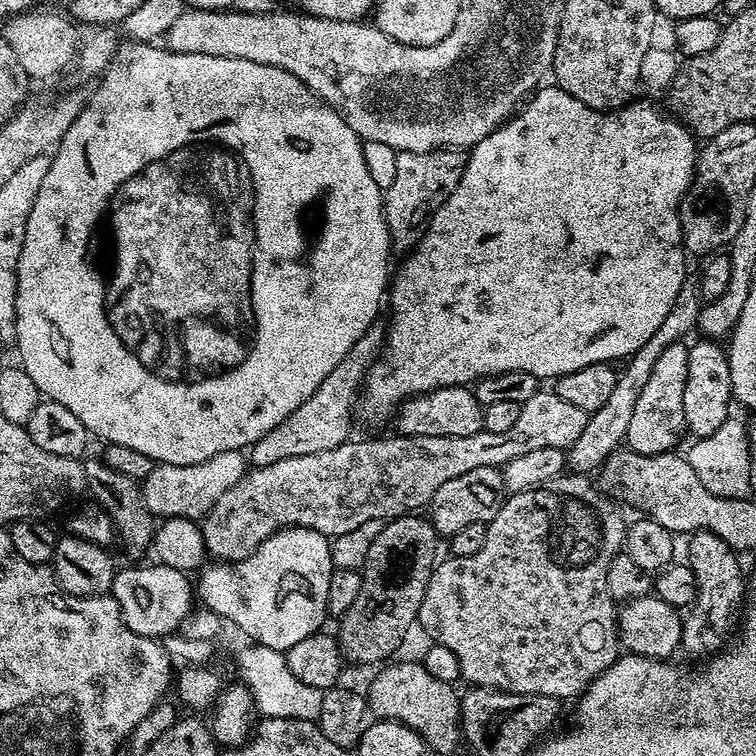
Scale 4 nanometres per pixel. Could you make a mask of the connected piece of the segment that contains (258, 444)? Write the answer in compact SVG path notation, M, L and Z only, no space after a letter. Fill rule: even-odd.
M373 322L364 331L362 338L354 342L346 358L342 358L342 362L338 362L338 366L334 366L334 370L330 370L326 378L322 378L322 386L318 386L318 390L314 390L314 394L310 394L310 398L306 398L306 402L302 402L298 410L291 412L285 420L277 422L274 430L262 434L262 438L251 444L246 452L247 459L255 467L261 468L282 458L302 458L302 454L322 454L322 450L334 450L334 446L347 444L350 439L348 426L352 422L352 402L355 398L357 401L358 391L368 368L380 355L385 344L385 325Z

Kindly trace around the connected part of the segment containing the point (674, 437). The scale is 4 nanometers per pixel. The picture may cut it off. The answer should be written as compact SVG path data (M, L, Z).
M684 342L674 343L663 350L654 363L650 380L642 388L642 394L635 403L631 415L626 444L633 452L643 456L653 456L671 452L683 436L686 436L684 414L682 410L682 393L686 391L686 366L688 365L689 345Z

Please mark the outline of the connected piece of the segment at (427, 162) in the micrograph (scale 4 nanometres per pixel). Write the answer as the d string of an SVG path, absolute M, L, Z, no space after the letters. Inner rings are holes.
M437 148L435 152L398 152L394 182L383 193L384 221L395 251L397 248L400 254L404 254L416 247L418 232L415 232L415 228L427 225L446 202L462 178L465 163L465 153L451 148Z

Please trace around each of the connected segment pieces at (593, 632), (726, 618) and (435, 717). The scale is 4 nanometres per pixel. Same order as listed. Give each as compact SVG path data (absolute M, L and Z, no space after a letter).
M564 474L559 477L557 486L531 488L525 492L513 492L505 499L498 514L488 523L486 542L482 542L482 550L470 554L470 558L458 558L449 555L448 560L441 559L432 569L432 577L426 586L426 598L422 598L419 622L426 628L432 641L457 655L460 663L460 675L469 685L478 688L497 688L503 692L512 692L515 696L564 696L579 697L581 692L594 682L622 652L620 630L618 627L618 604L612 599L606 576L610 570L610 562L624 547L626 519L619 512L617 501L605 494L599 487L591 484L587 475Z
M693 532L687 537L688 557L686 563L691 568L696 579L696 601L683 613L682 623L684 626L684 635L682 637L683 647L689 648L694 655L700 656L703 652L715 654L729 643L730 637L734 632L734 621L742 608L742 599L746 594L746 576L740 573L741 557L722 538L718 538L712 532Z
M397 659L395 662L388 662L379 669L380 672L372 680L372 685L369 686L368 692L366 691L366 708L369 713L373 712L373 717L382 720L398 720L400 723L407 726L407 728L413 728L422 739L427 742L428 747L432 749L433 753L440 754L440 752L452 752L456 748L456 743L461 743L462 731L460 729L460 696L458 692L455 692L453 685L446 681L442 681L440 678L436 678L434 674L430 674L430 670L424 667L423 663L417 661L406 661Z

